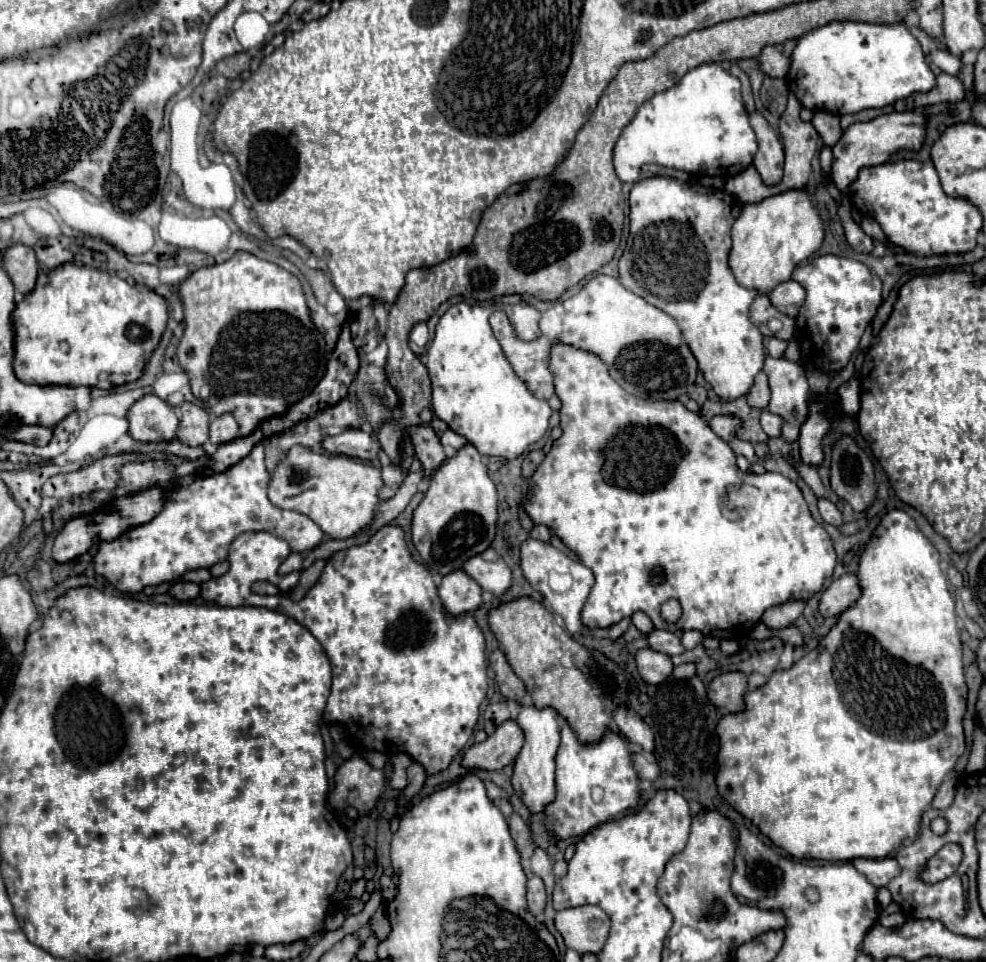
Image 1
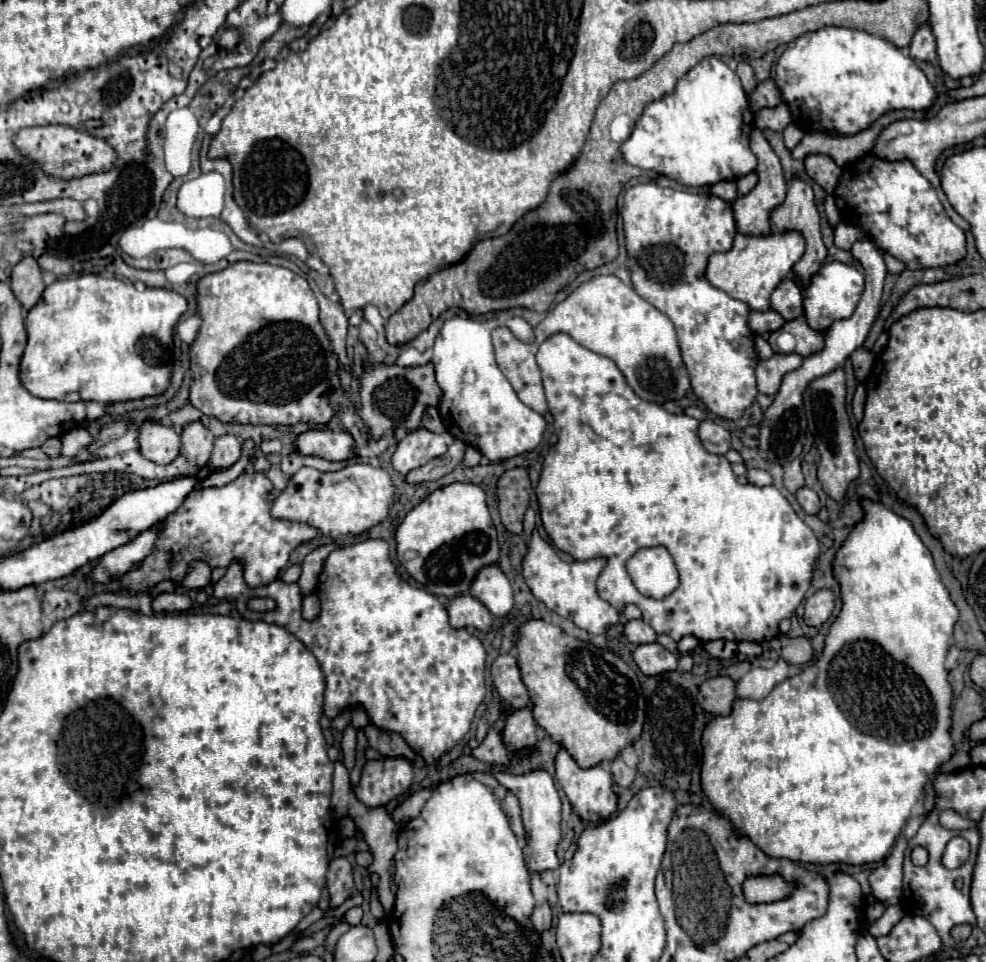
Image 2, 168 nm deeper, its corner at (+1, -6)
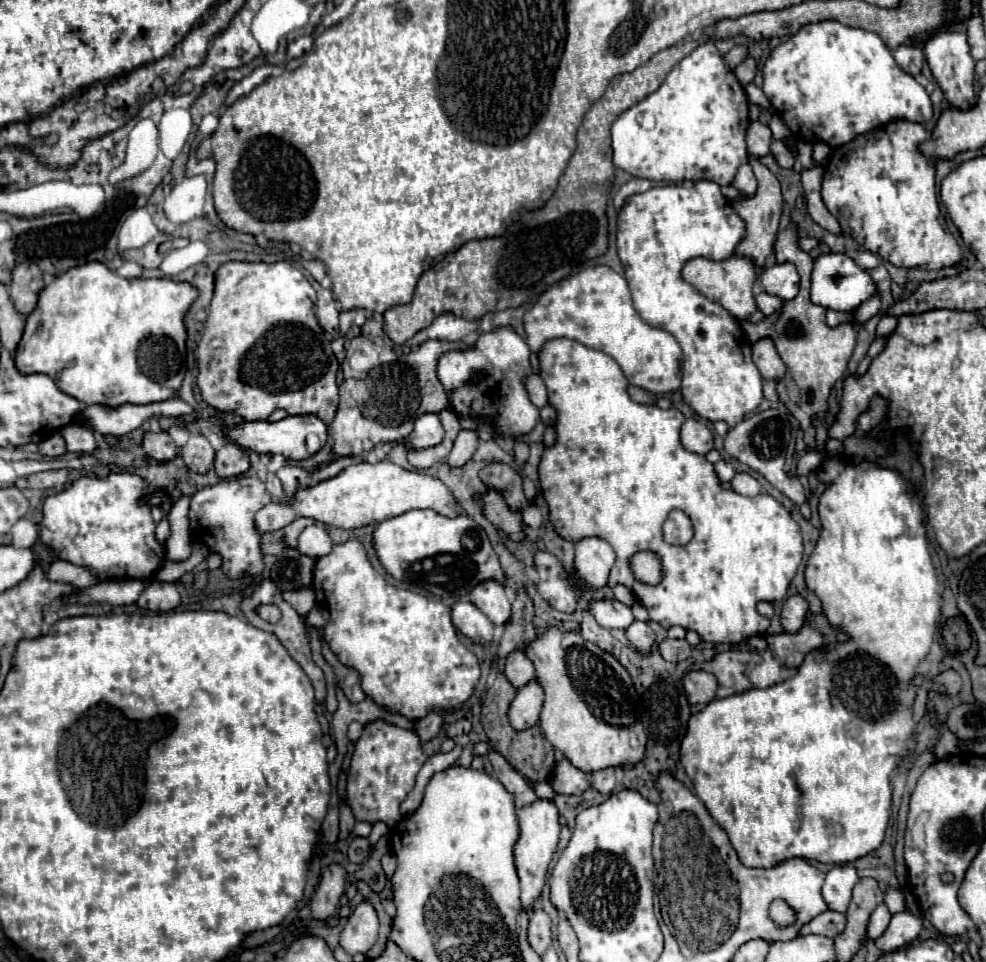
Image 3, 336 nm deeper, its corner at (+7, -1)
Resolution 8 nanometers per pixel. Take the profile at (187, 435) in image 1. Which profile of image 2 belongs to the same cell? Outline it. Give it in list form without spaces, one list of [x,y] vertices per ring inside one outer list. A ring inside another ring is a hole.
[[[191,421],[181,431],[181,455],[187,457],[191,465],[205,467],[213,449],[213,433],[203,427],[201,421]]]

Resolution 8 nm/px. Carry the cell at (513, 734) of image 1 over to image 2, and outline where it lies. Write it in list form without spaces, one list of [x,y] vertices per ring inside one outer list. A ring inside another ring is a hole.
[[[531,707],[511,713],[503,729],[503,743],[507,751],[513,753],[525,747],[533,747],[535,741],[535,719],[531,715]]]

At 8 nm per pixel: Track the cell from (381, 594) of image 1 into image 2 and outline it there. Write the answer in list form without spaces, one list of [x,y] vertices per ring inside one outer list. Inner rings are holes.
[[[367,539],[329,553],[319,575],[321,613],[313,621],[301,617],[301,607],[297,603],[297,583],[287,585],[283,581],[271,581],[263,587],[247,587],[243,579],[243,565],[237,559],[213,585],[213,595],[217,599],[233,599],[237,611],[249,621],[261,619],[285,627],[317,657],[327,679],[327,719],[335,719],[337,713],[345,709],[363,707],[371,725],[383,731],[399,733],[407,741],[407,745],[425,759],[427,765],[439,761],[439,757],[449,753],[463,739],[463,735],[471,729],[477,707],[483,703],[487,659],[483,643],[467,629],[453,629],[447,621],[445,605],[435,595],[427,593],[425,589],[411,587],[397,575],[395,565],[389,557],[389,545],[383,539]],[[251,597],[271,597],[277,605],[273,611],[253,613],[247,609],[247,601]]]

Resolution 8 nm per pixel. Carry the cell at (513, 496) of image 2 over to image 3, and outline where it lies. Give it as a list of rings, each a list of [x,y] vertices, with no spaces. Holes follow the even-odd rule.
[[[491,462],[479,472],[479,478],[483,480],[485,486],[503,490],[505,498],[507,498],[507,504],[511,508],[523,510],[523,508],[529,506],[529,502],[527,502],[527,498],[523,494],[523,480],[509,464]]]

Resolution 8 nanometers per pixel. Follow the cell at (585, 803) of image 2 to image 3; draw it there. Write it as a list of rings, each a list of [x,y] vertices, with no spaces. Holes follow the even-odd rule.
[[[561,758],[557,760],[551,786],[557,794],[583,794],[589,788],[589,782],[585,772],[575,768],[567,758]]]

